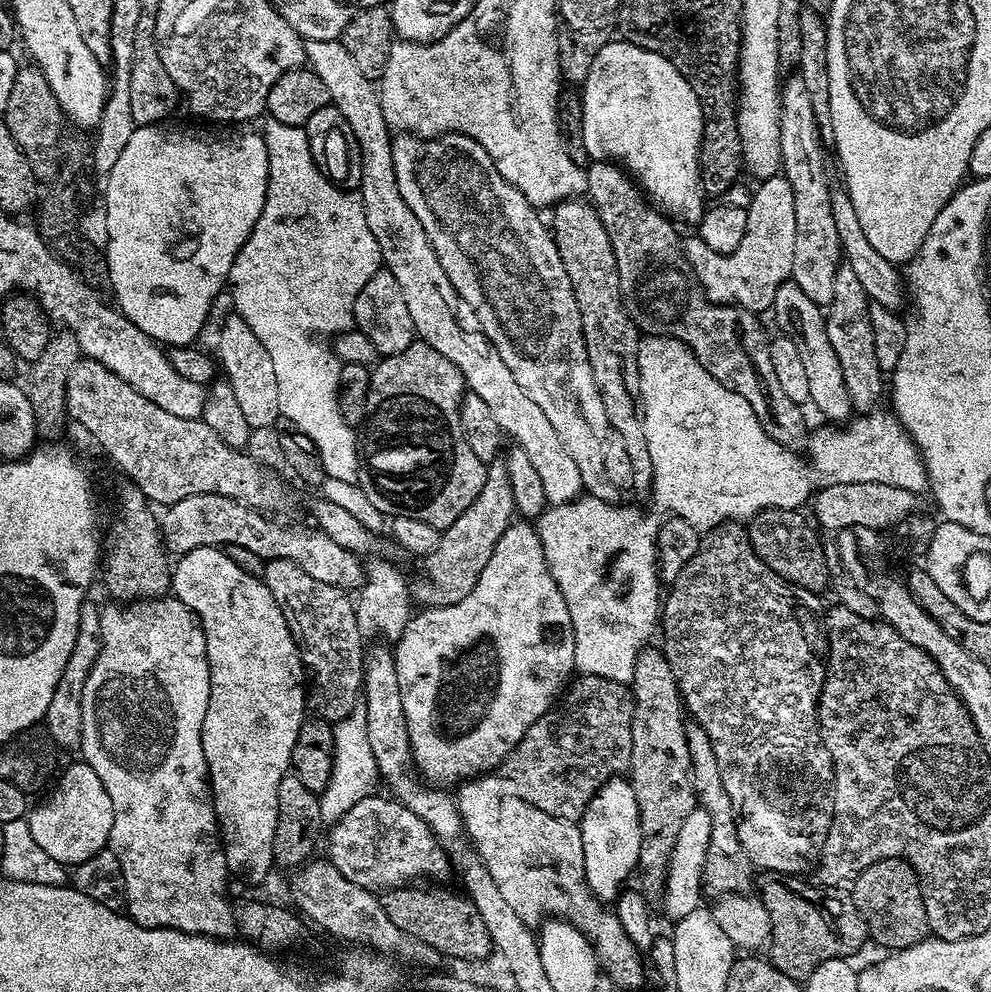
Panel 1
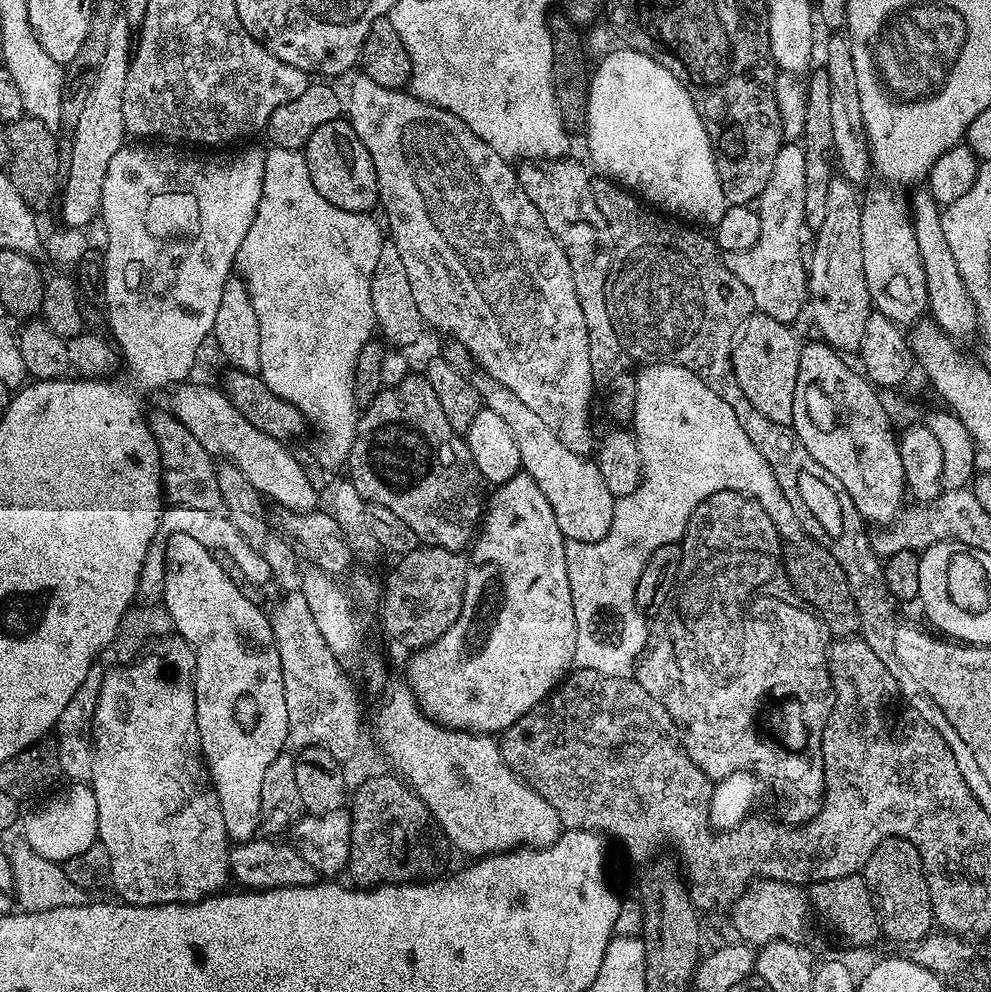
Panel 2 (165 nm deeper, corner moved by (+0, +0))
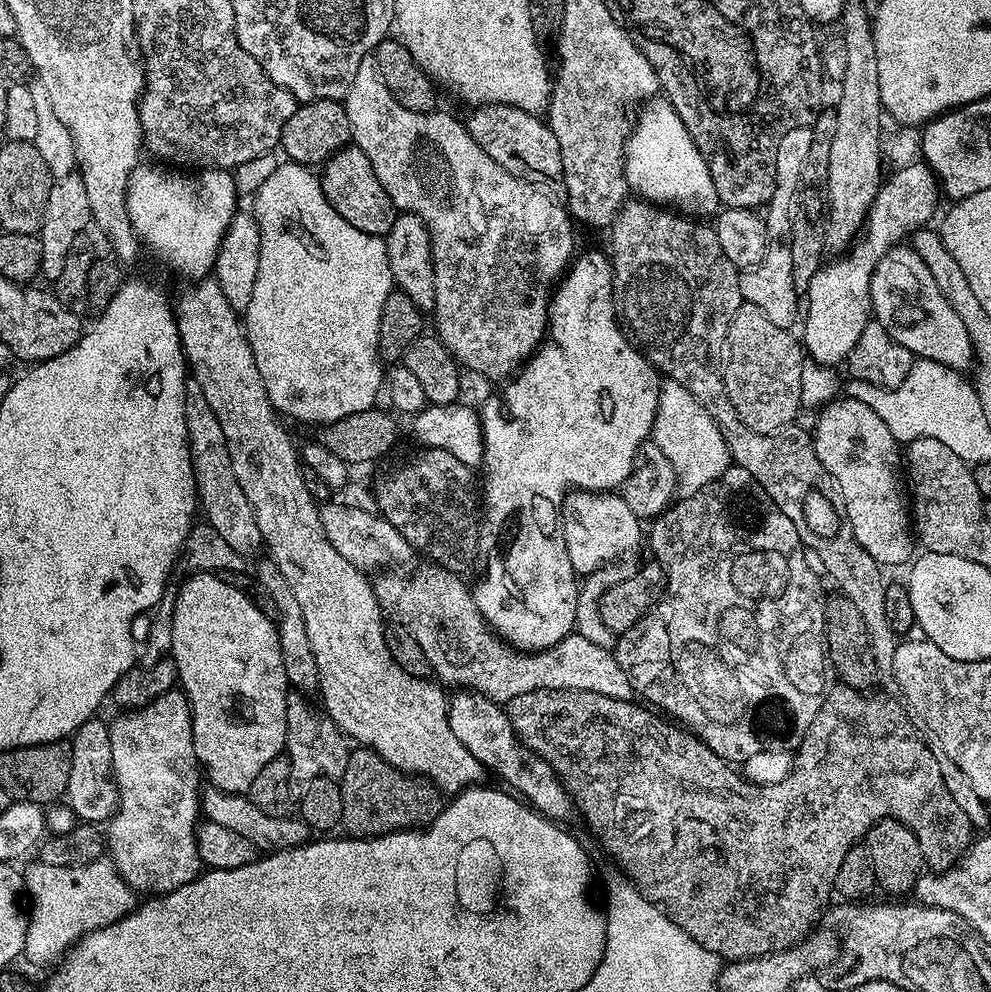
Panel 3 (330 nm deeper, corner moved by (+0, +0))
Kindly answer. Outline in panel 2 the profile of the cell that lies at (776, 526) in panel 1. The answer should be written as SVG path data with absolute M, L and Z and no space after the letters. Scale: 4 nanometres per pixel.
M805 539L803 543L785 543L782 548L784 575L791 591L819 616L820 623L833 637L847 638L859 633L858 610L847 574L842 566L838 566L830 550L826 550L815 540Z

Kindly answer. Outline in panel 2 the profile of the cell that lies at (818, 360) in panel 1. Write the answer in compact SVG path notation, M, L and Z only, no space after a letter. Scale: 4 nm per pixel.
M822 340L801 345L790 426L810 456L846 487L861 519L880 524L876 526L888 526L899 515L904 504L902 498L906 496L905 470L898 436L893 421L882 406L879 391L866 376L857 369L852 370L844 360L841 353Z

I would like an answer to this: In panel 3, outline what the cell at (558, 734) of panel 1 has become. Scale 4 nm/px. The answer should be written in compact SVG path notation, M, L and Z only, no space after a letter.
M829 687L818 714L814 714L807 728L803 729L804 741L800 744L800 753L798 751L795 753L790 774L786 774L782 782L763 785L753 796L739 796L738 793L724 788L725 761L712 753L703 742L696 739L695 735L681 730L675 723L663 724L655 711L632 700L606 698L606 694L579 692L569 688L562 690L547 688L530 690L530 694L518 694L518 698L510 698L506 711L516 737L552 767L554 774L570 794L575 811L579 815L580 812L584 815L585 822L596 831L597 838L609 854L624 867L623 875L635 884L641 896L645 896L651 904L658 905L690 938L694 938L694 942L698 942L698 946L706 946L706 950L720 957L721 961L731 962L758 958L793 947L794 940L788 937L788 928L808 928L819 918L820 911L828 904L827 898L820 895L835 885L838 866L842 866L842 858L846 858L846 854L850 854L850 850L863 841L877 820L890 819L907 824L918 838L924 859L929 865L948 866L953 863L954 858L967 853L968 846L974 839L974 827L970 818L962 812L961 807L946 790L933 749L927 748L916 736L904 736L899 699L896 701L888 696L872 695L876 694L865 694L858 688Z

